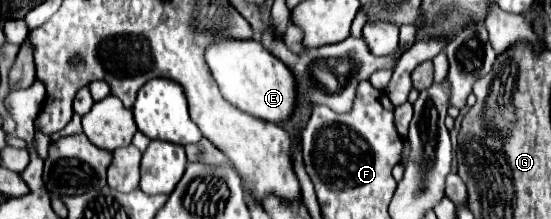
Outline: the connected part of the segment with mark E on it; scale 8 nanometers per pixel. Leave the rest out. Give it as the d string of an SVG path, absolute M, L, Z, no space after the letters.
M224 38L222 42L208 46L206 62L222 96L232 102L232 106L264 122L274 122L278 126L288 122L288 116L292 116L296 108L296 80L288 66L280 64L262 44L256 40Z

